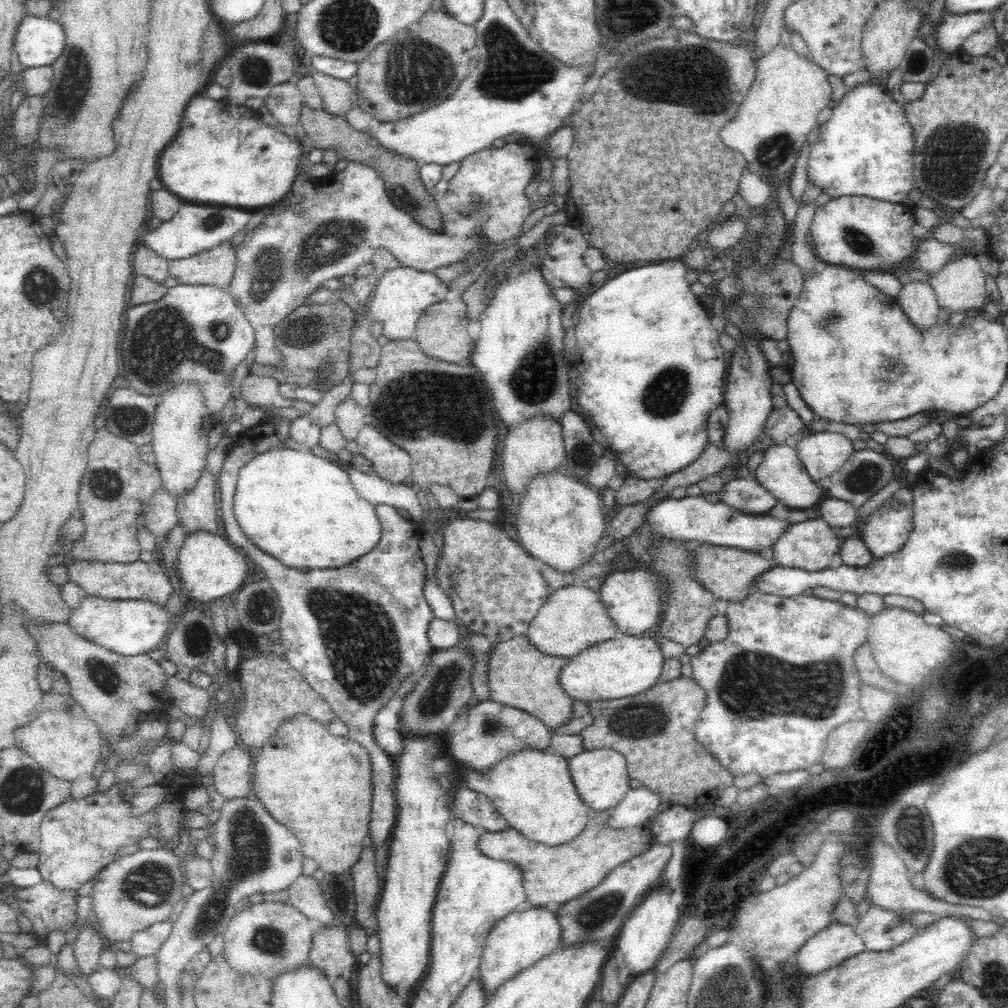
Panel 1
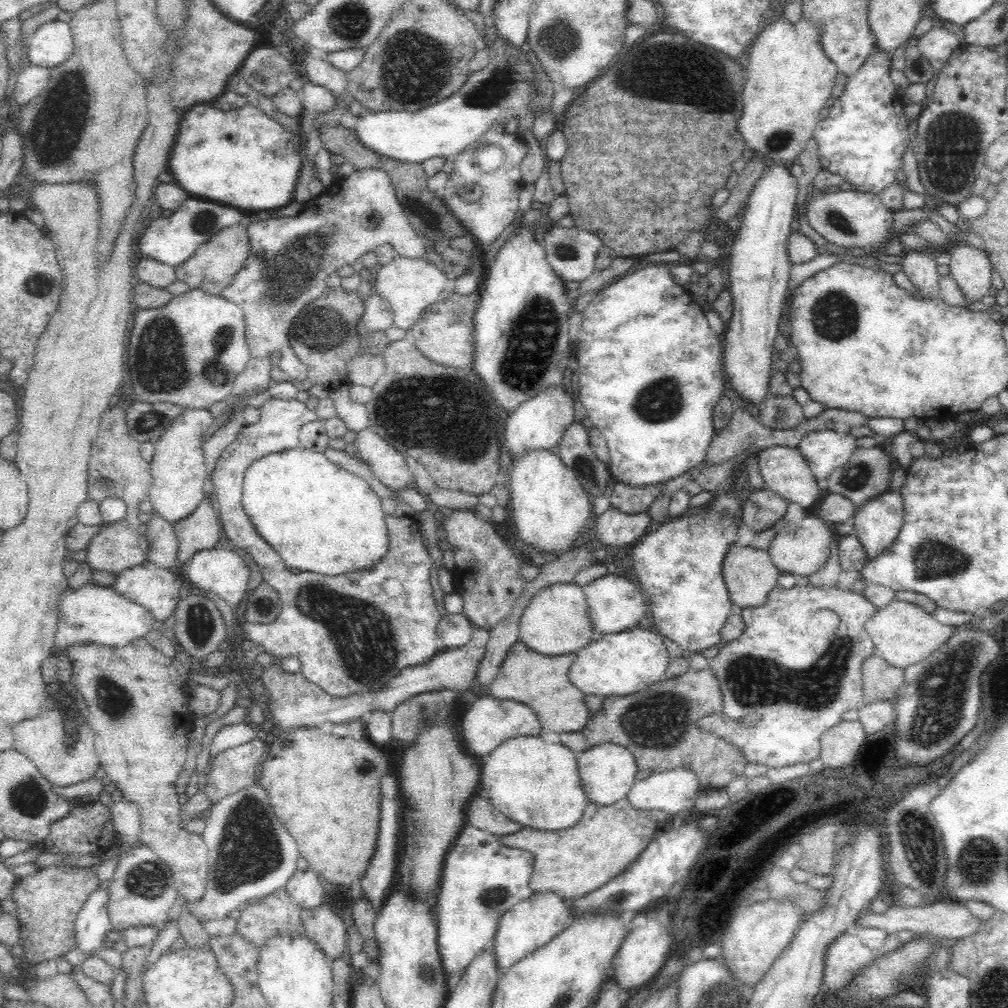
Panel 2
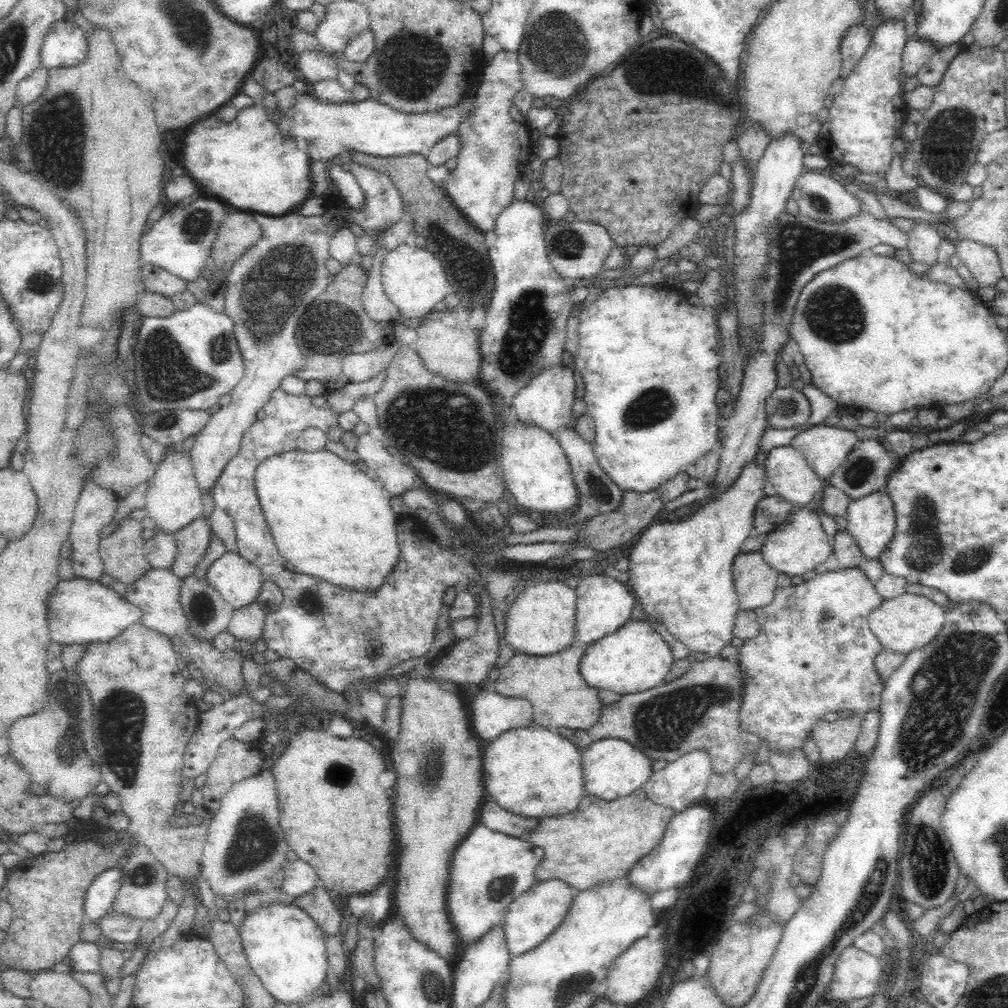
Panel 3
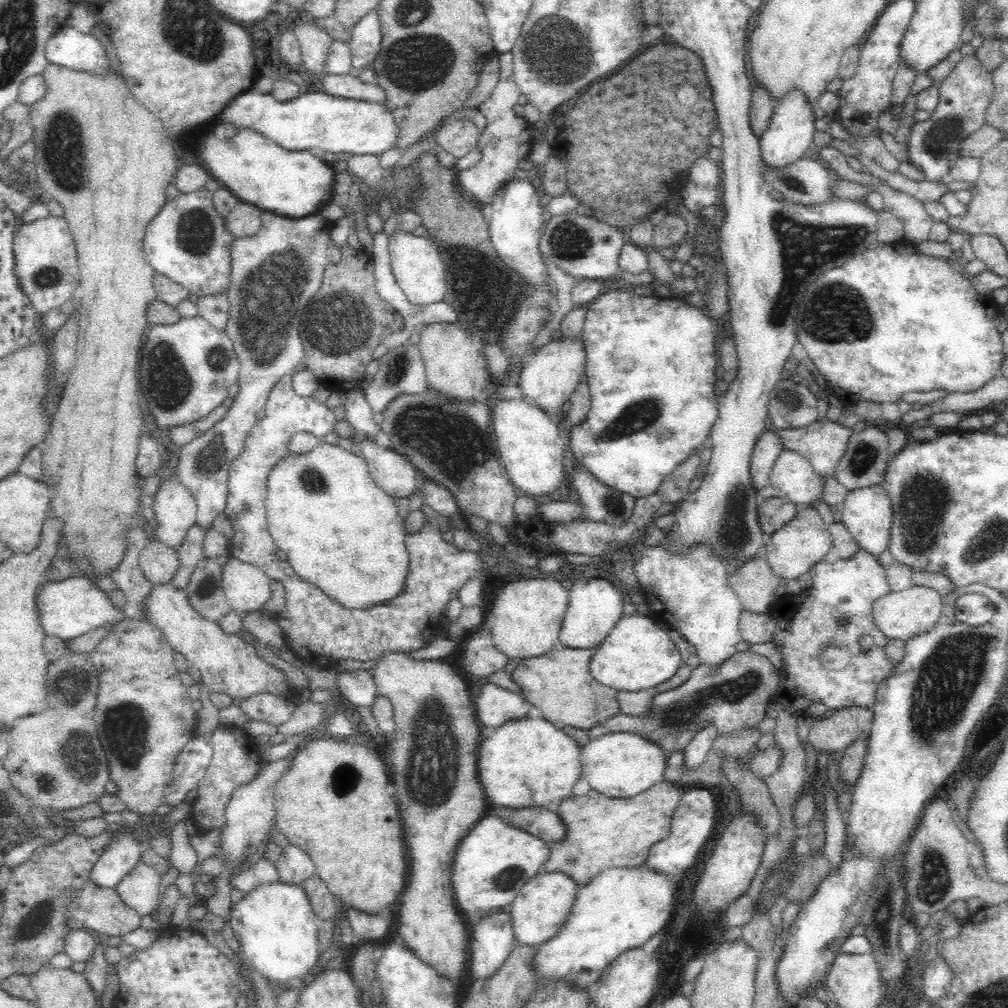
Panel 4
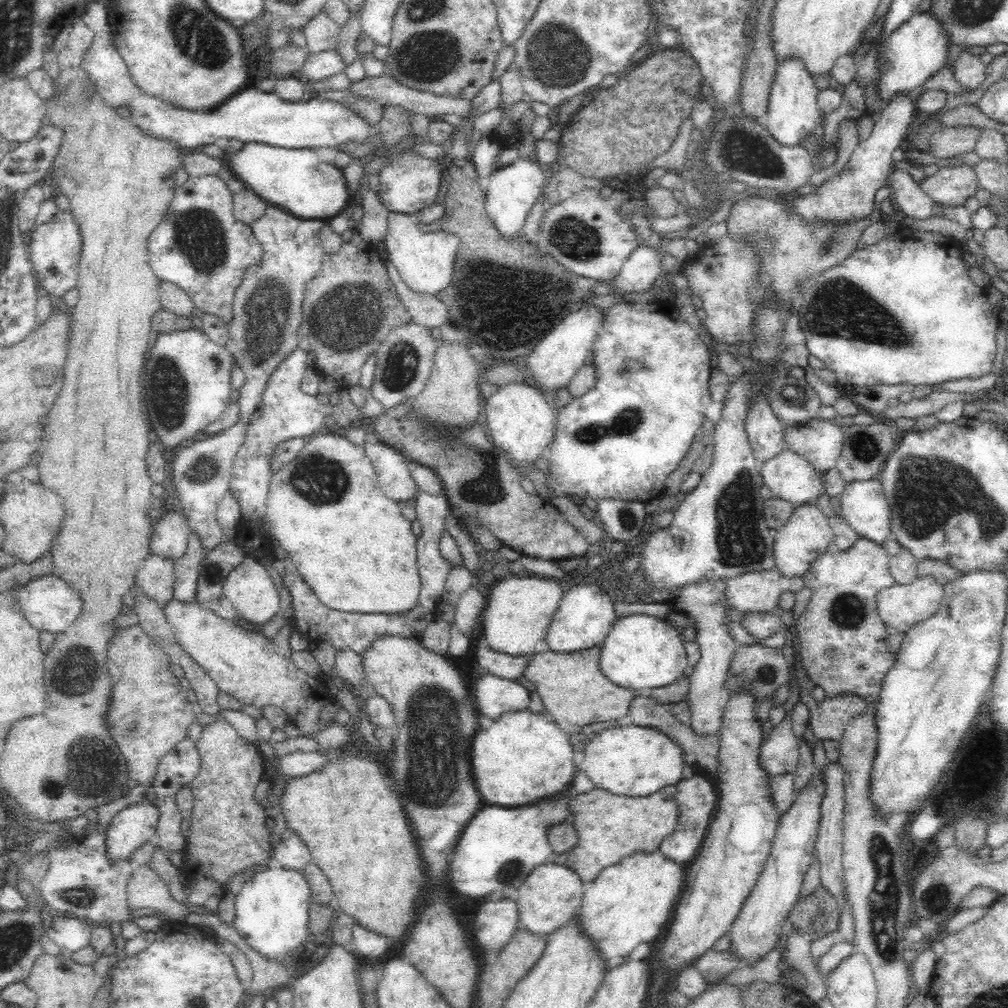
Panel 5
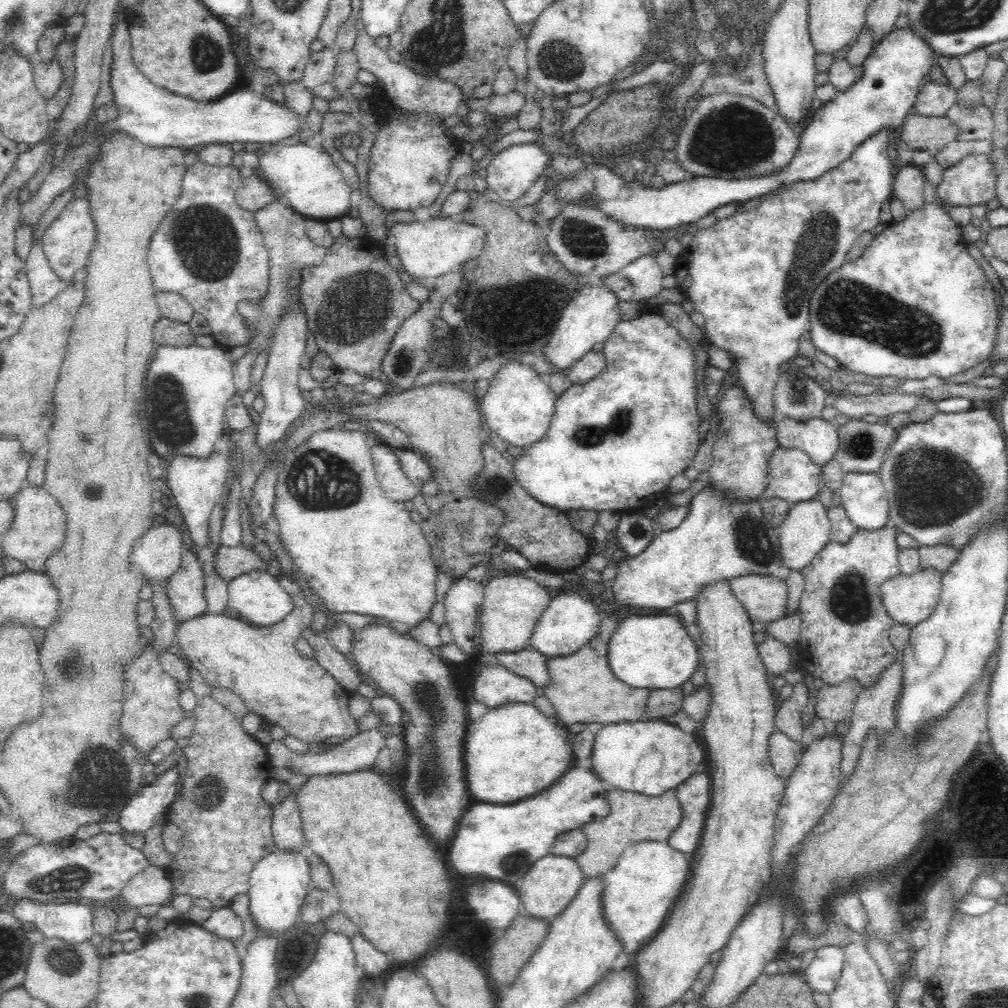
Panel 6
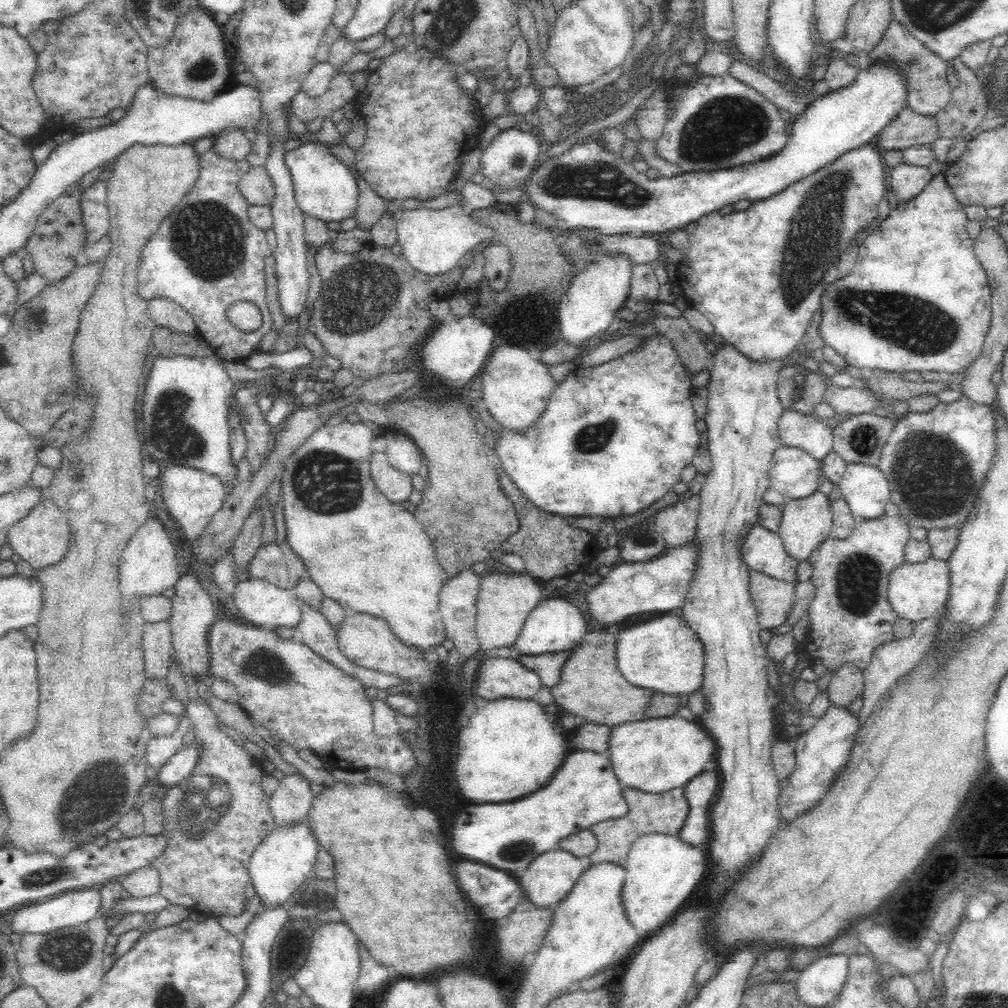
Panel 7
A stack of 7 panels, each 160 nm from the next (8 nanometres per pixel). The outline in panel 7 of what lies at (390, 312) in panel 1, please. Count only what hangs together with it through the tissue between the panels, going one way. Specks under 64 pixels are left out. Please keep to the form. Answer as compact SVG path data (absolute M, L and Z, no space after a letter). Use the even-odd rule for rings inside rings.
M456 204L438 210L426 207L402 210L395 221L397 243L402 247L401 254L416 271L430 276L452 270L462 257L470 254L473 248L495 237L494 231L489 227L478 225L471 219L468 209Z

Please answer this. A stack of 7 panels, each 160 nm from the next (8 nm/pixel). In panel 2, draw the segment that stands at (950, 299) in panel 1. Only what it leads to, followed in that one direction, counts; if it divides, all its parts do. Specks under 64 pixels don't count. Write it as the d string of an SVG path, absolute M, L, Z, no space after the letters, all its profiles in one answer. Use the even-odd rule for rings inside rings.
M961 238L958 246L953 246L950 262L945 272L954 278L968 302L980 301L992 288L990 272L993 264L985 252L968 246Z

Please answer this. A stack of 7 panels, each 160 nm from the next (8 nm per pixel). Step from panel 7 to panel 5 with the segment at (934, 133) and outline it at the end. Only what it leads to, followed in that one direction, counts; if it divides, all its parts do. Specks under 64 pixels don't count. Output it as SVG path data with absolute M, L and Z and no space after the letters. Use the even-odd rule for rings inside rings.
M974 126L944 127L932 138L931 154L937 158L953 158L976 149L982 129Z

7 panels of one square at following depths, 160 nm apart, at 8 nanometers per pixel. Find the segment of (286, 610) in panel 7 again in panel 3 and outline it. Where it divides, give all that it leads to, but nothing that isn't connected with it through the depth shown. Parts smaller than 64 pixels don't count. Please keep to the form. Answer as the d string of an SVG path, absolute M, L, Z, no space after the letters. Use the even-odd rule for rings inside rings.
M231 551L220 554L208 566L204 579L235 610L256 601L263 581L257 566Z

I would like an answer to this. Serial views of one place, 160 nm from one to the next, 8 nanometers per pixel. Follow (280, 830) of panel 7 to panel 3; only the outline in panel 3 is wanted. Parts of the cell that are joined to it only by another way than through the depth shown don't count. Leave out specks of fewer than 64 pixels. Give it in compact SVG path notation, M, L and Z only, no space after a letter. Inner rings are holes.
M271 903L260 906L254 914L245 916L244 924L239 930L243 949L252 970L258 975L262 986L283 1005L304 1005L318 996L317 988L325 982L326 971L329 968L327 957L326 935L306 911L290 903Z

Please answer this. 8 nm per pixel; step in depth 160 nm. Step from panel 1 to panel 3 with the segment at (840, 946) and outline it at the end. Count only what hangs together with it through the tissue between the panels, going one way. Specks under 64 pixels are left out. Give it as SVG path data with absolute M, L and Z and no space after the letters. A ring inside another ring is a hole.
M853 944L847 946L836 961L827 997L842 1002L867 1001L882 976L879 957L872 956Z

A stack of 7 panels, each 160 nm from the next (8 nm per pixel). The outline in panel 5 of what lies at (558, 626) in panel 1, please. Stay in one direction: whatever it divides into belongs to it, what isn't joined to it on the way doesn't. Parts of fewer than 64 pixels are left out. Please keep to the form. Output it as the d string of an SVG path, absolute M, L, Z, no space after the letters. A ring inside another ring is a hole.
M512 575L507 579L497 579L494 584L485 590L489 596L480 622L484 638L490 644L490 648L509 656L524 657L532 656L544 649L545 634L558 612L560 600L564 598L567 587L568 584L562 584L560 580L551 577L537 578L534 576Z

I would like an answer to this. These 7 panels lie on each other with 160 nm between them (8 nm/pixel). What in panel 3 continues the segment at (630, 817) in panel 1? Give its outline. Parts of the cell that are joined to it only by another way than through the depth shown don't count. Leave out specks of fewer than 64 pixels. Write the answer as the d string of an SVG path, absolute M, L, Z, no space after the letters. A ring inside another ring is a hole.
M704 749L693 750L667 763L662 770L650 774L644 780L641 789L652 803L670 808L677 813L693 804L704 801L704 793L709 783L710 775L711 764L708 753Z

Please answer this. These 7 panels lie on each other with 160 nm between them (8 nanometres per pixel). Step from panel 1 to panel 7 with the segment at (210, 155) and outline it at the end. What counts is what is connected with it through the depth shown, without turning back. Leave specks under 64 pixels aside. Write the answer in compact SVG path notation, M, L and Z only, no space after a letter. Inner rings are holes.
M302 143L300 147L285 152L284 165L291 175L294 196L302 212L327 222L343 221L354 214L358 196L355 178L349 167L334 156L329 148L322 144Z

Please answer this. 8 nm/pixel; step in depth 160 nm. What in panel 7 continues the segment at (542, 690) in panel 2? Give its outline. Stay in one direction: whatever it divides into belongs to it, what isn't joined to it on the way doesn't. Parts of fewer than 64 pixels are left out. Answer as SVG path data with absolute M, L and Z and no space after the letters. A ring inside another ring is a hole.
M591 630L566 658L560 670L560 680L549 690L555 704L564 713L579 715L587 723L608 727L645 718L653 691L634 686L624 679L615 661L615 642L612 634Z

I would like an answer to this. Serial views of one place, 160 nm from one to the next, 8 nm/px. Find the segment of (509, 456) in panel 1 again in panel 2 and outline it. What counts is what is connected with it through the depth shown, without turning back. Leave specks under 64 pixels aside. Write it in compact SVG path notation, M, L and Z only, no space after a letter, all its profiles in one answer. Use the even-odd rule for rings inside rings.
M551 388L523 402L506 420L506 448L515 461L524 453L544 450L557 453L563 432L574 422L574 401L563 390Z

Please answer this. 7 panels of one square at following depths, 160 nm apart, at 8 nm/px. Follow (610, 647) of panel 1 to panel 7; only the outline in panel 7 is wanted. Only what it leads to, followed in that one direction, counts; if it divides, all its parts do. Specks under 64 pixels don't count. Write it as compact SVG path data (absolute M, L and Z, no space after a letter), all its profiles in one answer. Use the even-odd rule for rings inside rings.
M662 616L622 630L615 642L617 668L628 683L664 694L690 694L702 686L704 648L696 633L678 616Z

